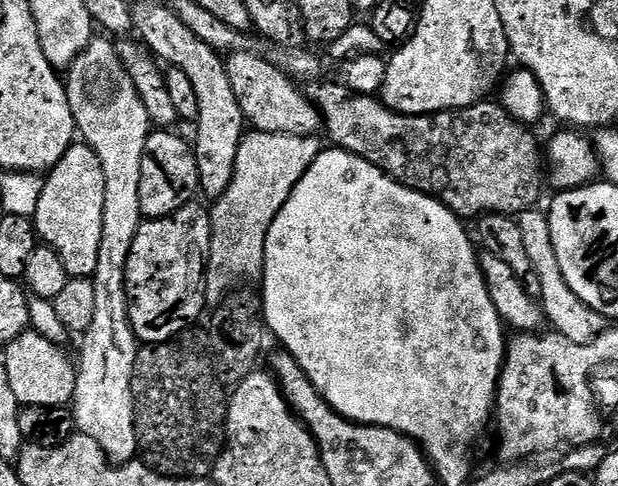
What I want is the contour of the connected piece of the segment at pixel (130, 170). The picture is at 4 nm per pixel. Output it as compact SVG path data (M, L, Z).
M99 38L92 39L91 43L87 45L86 48L83 49L83 52L80 53L79 57L75 59L71 65L66 68L65 76L67 76L67 84L65 80L65 99L67 102L67 109L71 112L71 117L73 118L73 122L75 123L76 133L81 137L82 143L86 144L88 148L91 150L91 155L95 157L95 162L99 166L99 171L103 176L103 229L101 230L101 234L99 235L99 260L95 263L95 272L93 275L94 280L94 288L93 288L93 305L94 308L92 310L92 314L90 320L87 323L85 331L82 333L83 336L83 345L79 348L79 368L77 364L77 375L75 376L75 395L73 397L73 409L75 408L75 424L80 428L82 435L87 437L88 439L95 442L98 445L99 452L106 454L108 457L111 456L119 456L123 451L126 450L127 444L122 440L119 435L122 434L123 431L128 431L129 428L129 417L133 412L133 405L130 398L131 391L131 366L133 363L132 353L129 351L127 353L127 348L123 345L123 340L119 337L119 320L121 324L121 316L115 313L115 300L111 297L111 288L107 283L110 282L111 279L116 279L117 272L115 272L111 267L118 265L120 263L121 257L124 255L125 250L131 244L133 238L135 237L135 232L138 230L139 225L141 223L141 217L139 214L139 159L141 158L141 154L143 153L143 147L145 146L145 142L147 141L147 137L149 135L149 127L147 128L147 124L149 125L146 113L141 109L140 101L138 97L134 93L134 89L128 84L126 79L118 80L115 75L121 72L120 63L117 61L117 56L111 53L111 48L106 44L105 41L99 40Z

